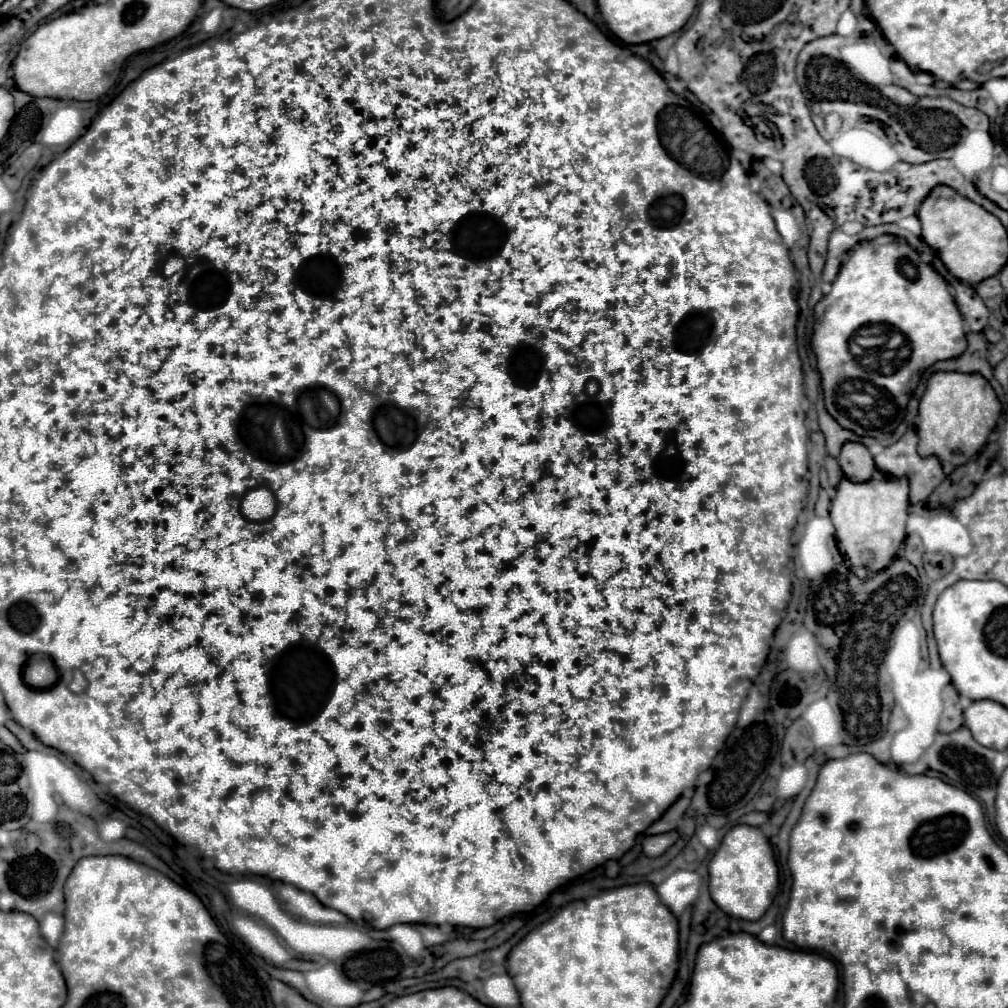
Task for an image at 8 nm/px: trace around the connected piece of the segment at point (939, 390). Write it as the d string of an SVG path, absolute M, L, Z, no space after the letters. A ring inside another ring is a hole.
M935 372L927 380L927 390L919 402L919 454L921 456L937 456L943 464L949 462L953 466L961 466L971 460L985 444L989 434L995 430L1001 414L1001 402L995 396L995 390L981 374L963 374L963 372Z

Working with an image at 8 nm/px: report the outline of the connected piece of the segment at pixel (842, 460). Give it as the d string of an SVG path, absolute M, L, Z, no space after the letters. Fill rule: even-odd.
M861 442L843 444L841 454L839 454L839 464L841 464L845 478L849 478L853 482L865 482L877 470L867 446Z

